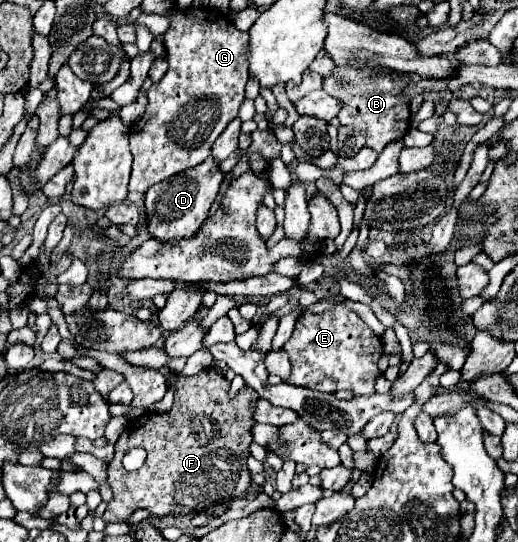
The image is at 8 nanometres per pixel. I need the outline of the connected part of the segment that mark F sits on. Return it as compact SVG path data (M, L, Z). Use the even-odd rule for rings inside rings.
M213 367L203 369L197 375L181 377L175 385L175 403L169 413L147 413L141 419L129 421L127 429L115 443L115 457L107 465L107 483L113 491L113 499L109 501L103 519L105 523L127 523L129 517L137 509L147 509L149 517L163 517L163 515L189 515L205 511L213 505L231 503L237 497L243 497L251 485L251 475L247 469L247 455L251 437L253 409L259 395L251 389L241 389L235 397L229 397L229 381L219 375ZM141 447L147 451L145 465L139 471L125 471L121 469L123 455L133 449Z

